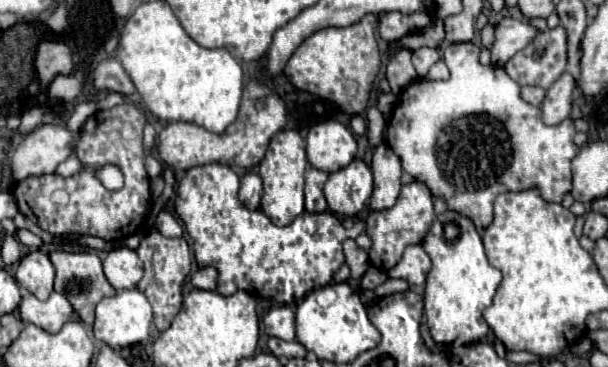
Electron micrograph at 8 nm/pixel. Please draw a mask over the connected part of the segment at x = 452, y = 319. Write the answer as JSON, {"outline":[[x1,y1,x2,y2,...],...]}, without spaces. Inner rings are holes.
{"outline":[[446,210,444,214,436,216,422,246,432,260,432,270,428,272,424,294,424,314,432,340,444,346,466,346,472,342,482,342,490,332,482,312,492,304,502,274,490,266,480,234,476,232,472,220,460,216,458,212],[446,228,452,230,452,236,448,236]]}

